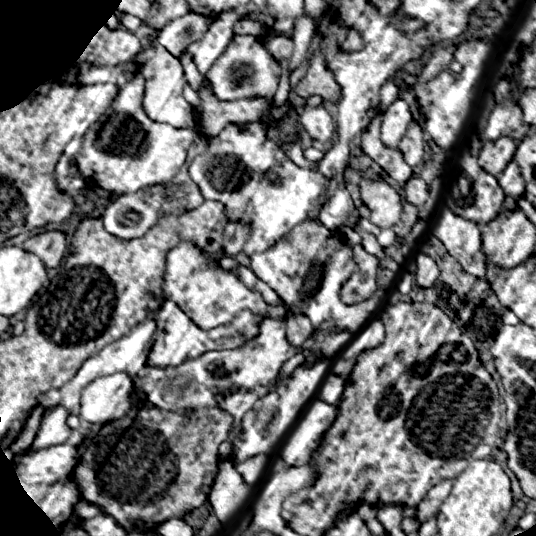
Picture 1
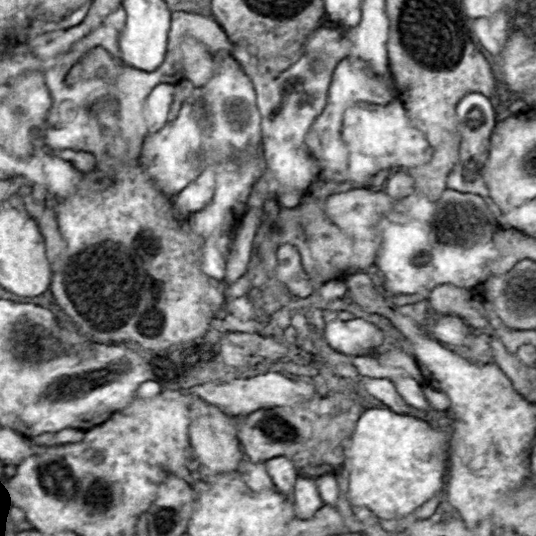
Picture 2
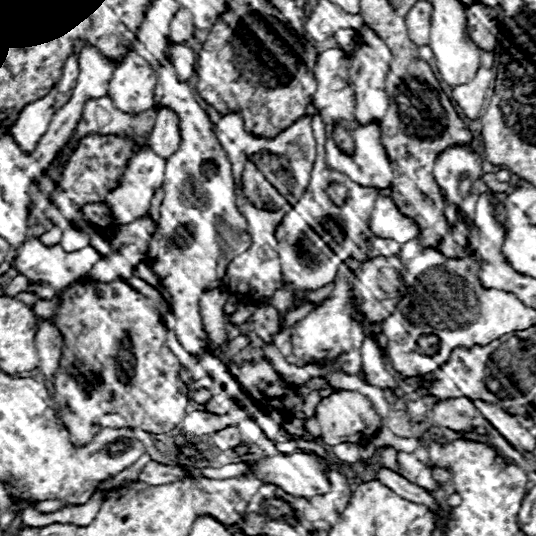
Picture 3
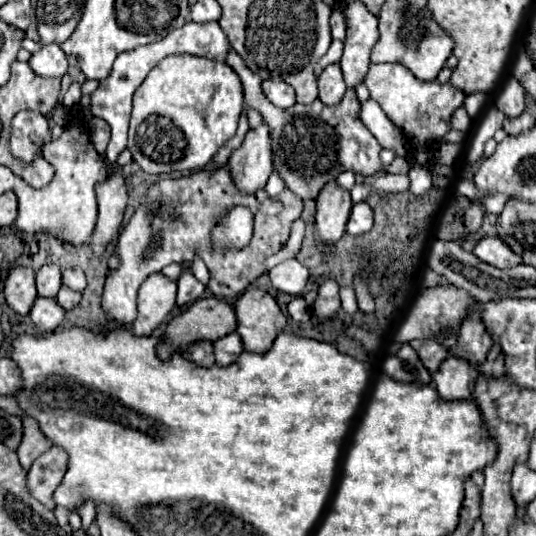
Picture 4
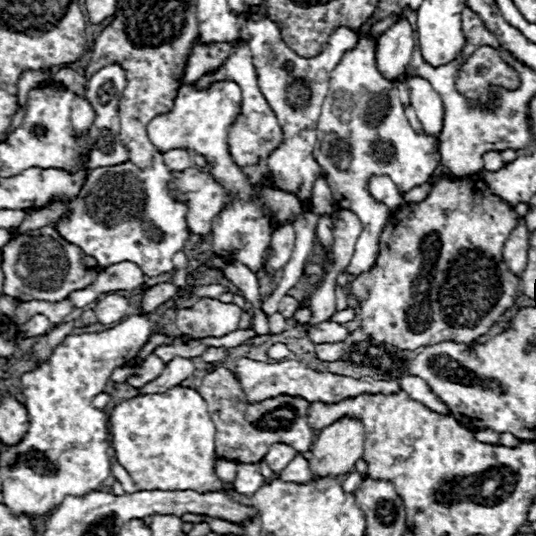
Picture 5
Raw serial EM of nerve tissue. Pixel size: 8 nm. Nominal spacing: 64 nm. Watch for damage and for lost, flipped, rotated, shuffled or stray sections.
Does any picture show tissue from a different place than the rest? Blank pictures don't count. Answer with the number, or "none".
4

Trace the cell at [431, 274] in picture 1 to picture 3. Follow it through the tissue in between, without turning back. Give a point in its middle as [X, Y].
[227, 440]

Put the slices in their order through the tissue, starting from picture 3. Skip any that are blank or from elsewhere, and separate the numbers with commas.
3, 5, 2, 1

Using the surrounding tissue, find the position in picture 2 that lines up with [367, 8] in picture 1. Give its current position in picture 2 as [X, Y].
[514, 431]

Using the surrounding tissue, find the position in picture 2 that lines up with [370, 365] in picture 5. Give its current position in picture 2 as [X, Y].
[194, 374]

